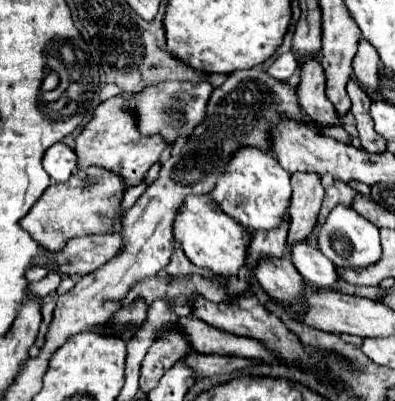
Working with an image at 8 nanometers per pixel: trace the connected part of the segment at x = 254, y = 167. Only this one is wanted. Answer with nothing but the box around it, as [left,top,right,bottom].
[212,147,290,231]

